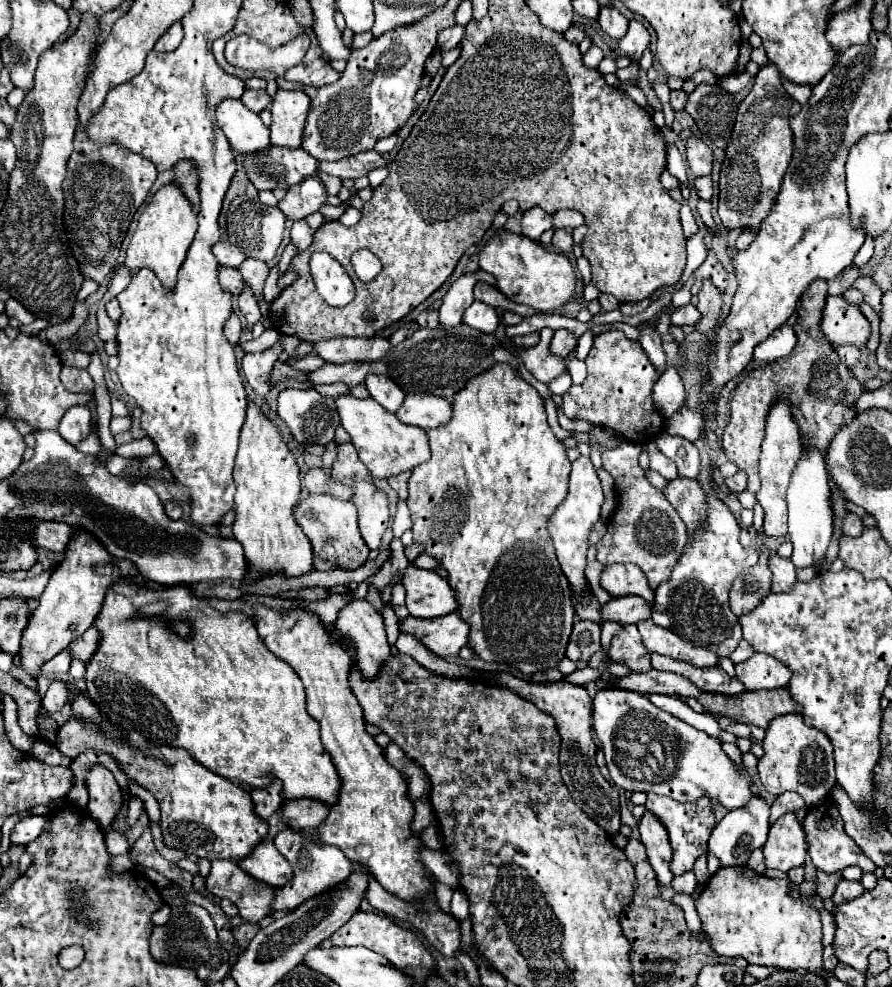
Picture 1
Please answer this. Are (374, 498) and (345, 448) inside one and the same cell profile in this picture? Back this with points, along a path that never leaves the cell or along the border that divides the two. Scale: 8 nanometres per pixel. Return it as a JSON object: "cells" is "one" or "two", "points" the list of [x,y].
{"cells":"one","points":[[372,500],[359,477]]}

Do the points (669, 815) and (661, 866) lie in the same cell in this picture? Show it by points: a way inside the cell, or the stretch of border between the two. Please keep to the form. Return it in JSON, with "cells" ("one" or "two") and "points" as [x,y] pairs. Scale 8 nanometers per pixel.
{"cells":"two","points":[[647,810],[652,811],[652,813],[655,813],[668,830],[669,840],[673,851],[672,860],[670,863],[670,871],[675,876]]}

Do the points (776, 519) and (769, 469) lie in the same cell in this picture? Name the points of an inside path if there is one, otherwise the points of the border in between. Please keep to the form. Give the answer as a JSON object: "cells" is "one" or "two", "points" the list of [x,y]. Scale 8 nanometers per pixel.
{"cells":"one","points":[[766,494]]}

